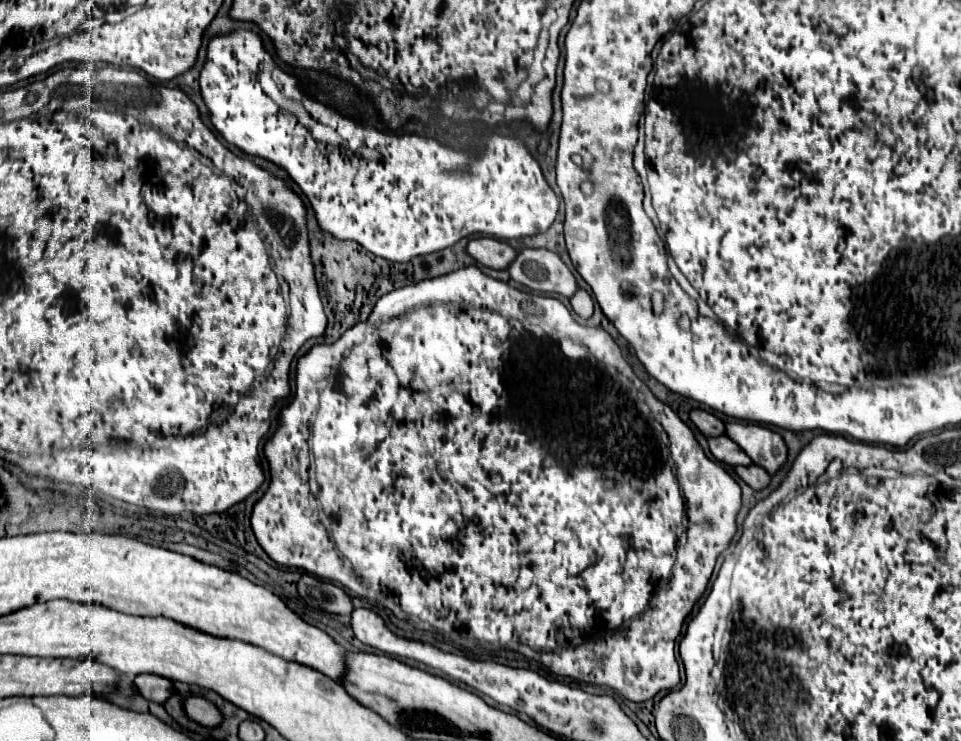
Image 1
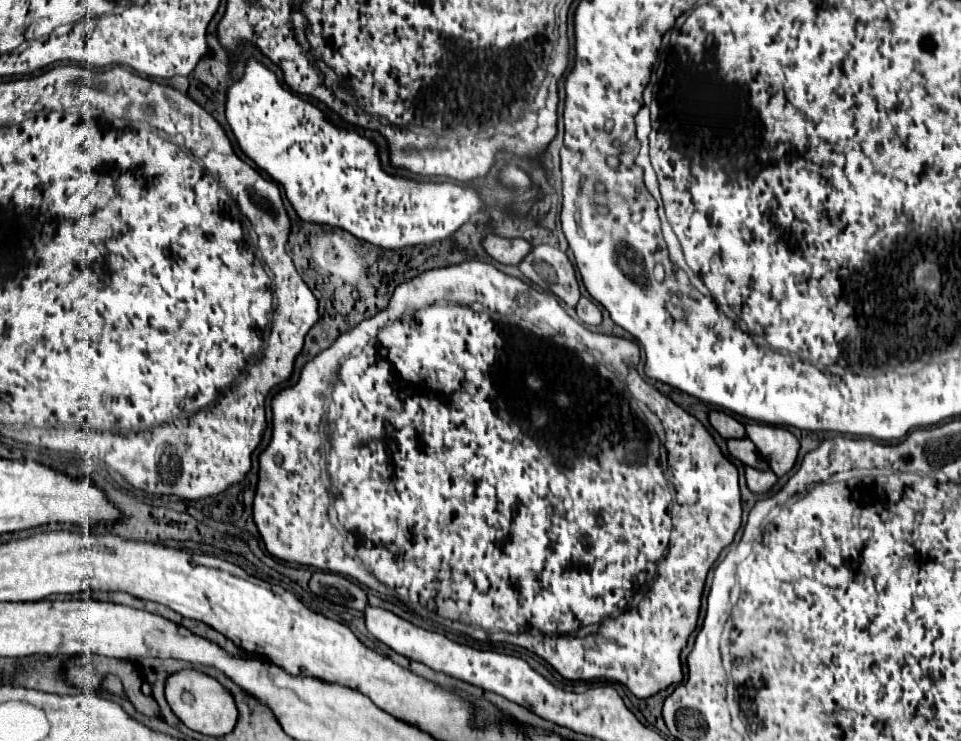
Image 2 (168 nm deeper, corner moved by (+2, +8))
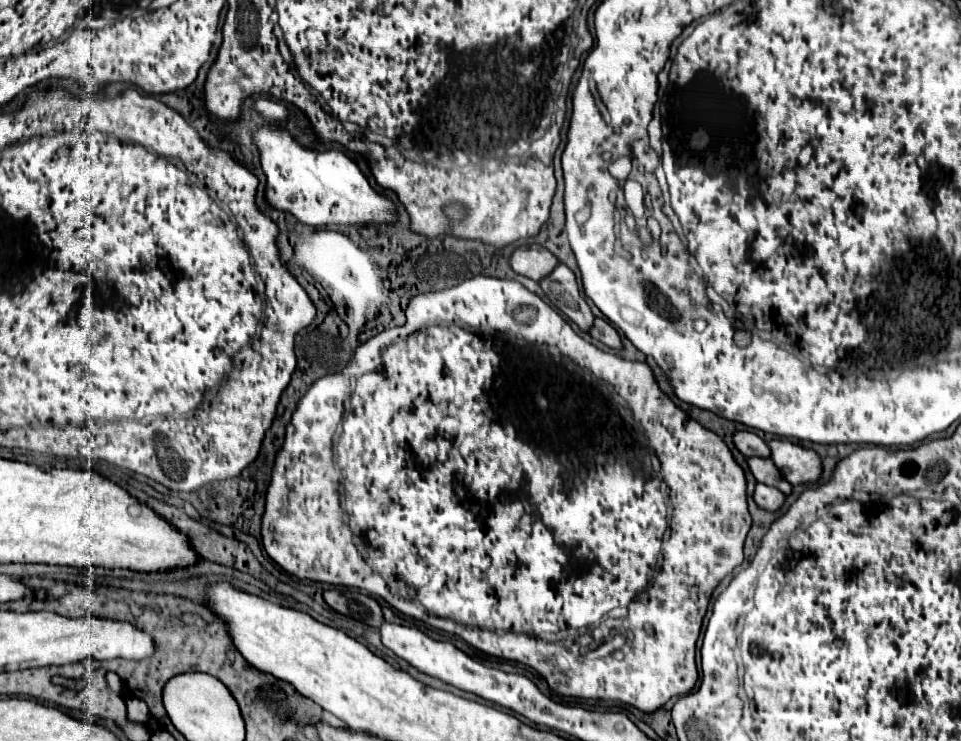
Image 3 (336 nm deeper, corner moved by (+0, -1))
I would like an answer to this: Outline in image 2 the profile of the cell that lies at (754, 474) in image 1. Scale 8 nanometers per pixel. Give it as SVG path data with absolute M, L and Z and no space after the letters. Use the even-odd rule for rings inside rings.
M745 466L745 478L747 478L749 490L757 494L767 492L777 482L777 476L771 470L757 470L751 466Z

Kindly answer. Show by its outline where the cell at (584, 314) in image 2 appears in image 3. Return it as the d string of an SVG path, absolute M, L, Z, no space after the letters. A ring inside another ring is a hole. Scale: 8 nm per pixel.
M595 319L595 325L591 329L591 337L597 339L597 341L601 341L601 343L605 343L609 349L623 349L619 333L605 319Z

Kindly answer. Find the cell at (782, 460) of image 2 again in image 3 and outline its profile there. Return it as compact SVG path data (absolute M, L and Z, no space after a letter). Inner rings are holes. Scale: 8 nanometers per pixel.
M773 439L769 441L769 447L771 459L791 485L815 483L821 477L821 457L813 449L805 449L785 439Z

